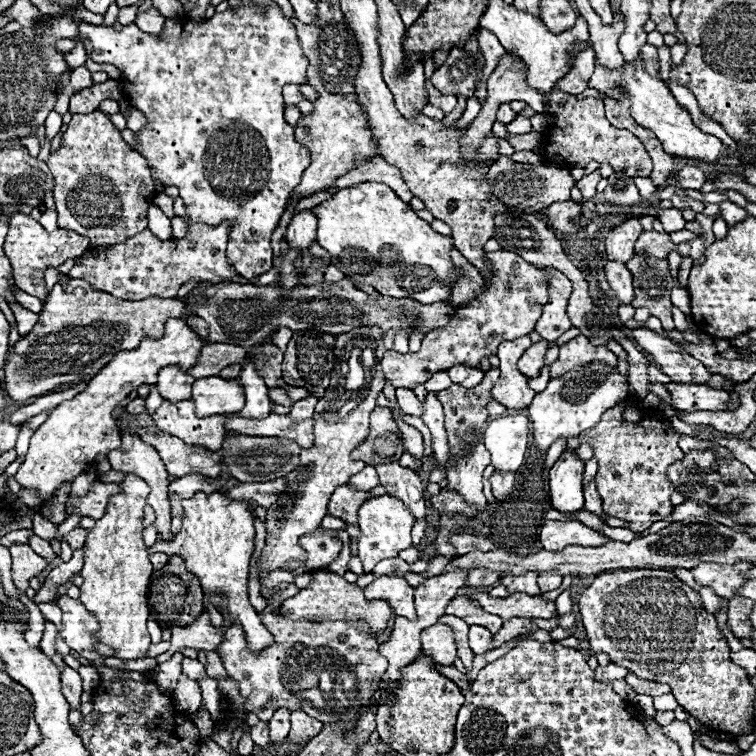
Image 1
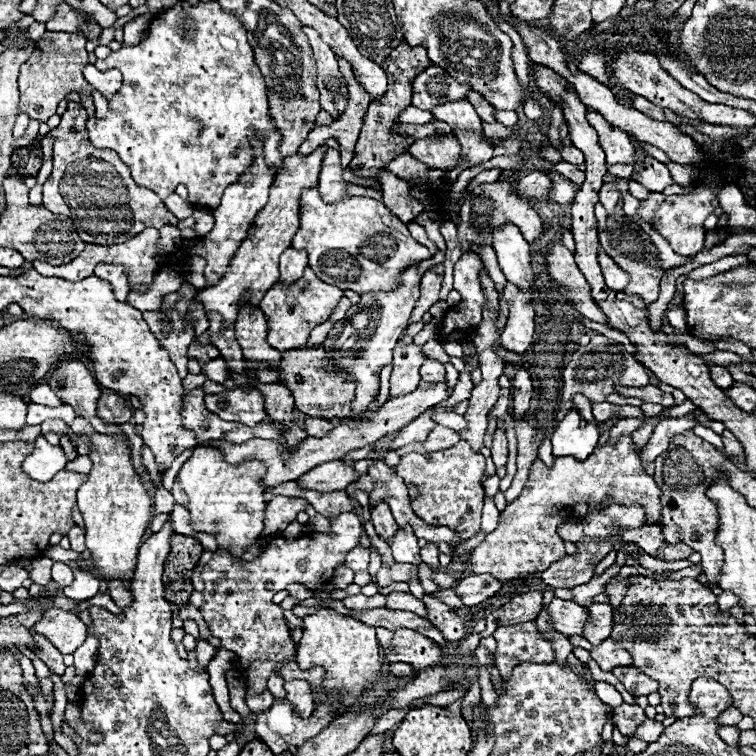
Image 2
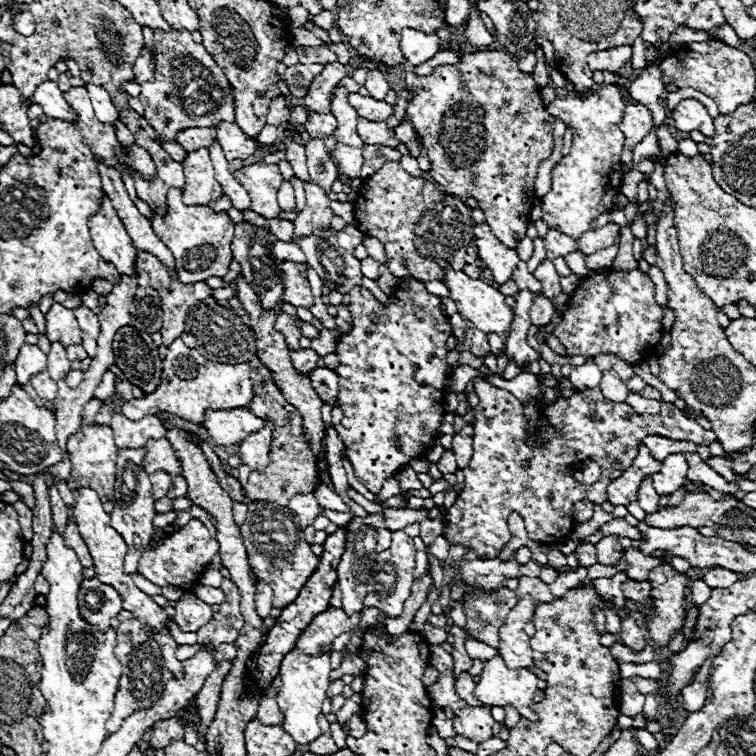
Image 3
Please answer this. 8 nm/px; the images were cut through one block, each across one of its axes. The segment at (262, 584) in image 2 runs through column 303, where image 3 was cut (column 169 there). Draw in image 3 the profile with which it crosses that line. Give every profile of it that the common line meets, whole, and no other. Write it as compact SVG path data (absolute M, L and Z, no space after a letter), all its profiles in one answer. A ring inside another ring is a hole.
M192 518L186 526L178 528L172 536L168 536L158 548L148 548L142 552L142 558L138 562L138 574L146 580L162 586L178 586L178 588L190 588L202 574L202 570L212 562L212 558L218 554L218 542L210 536L208 528ZM124 620L116 632L118 632L116 656L124 664L124 672L122 672L120 686L116 692L116 704L112 710L112 718L108 718L108 722L106 722L108 734L116 732L120 728L120 724L124 722L124 718L128 718L130 714L152 706L152 702L156 702L162 696L164 684L174 678L174 674L164 666L164 658L160 654L158 642L152 638L152 634L148 634L142 628L142 624L138 620Z

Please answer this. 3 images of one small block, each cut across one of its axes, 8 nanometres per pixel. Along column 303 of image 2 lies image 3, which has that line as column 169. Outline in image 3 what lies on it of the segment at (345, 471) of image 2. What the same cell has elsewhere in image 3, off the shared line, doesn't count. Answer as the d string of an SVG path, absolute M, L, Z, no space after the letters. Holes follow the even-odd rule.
M158 470L150 478L152 478L152 498L156 498L156 500L164 498L166 492L172 488L172 476L166 474L164 470Z

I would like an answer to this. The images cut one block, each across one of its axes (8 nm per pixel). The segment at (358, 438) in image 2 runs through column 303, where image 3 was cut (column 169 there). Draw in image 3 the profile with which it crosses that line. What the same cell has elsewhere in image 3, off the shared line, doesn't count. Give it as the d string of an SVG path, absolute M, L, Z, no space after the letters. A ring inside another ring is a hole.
M166 438L148 440L142 448L146 448L146 456L142 460L142 466L144 466L144 470L148 470L148 474L154 474L156 470L164 470L172 476L182 474L182 468L180 468L176 454L174 454L174 448Z

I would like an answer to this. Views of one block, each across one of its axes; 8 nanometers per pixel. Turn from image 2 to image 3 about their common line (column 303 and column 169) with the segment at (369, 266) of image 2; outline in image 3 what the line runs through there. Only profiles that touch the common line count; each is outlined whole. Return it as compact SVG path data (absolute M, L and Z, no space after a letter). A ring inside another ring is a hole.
M172 188L168 192L168 212L166 216L154 214L150 218L156 236L168 246L168 250L176 258L176 268L180 272L180 280L184 284L208 280L210 276L224 278L228 274L228 266L232 260L232 238L234 238L234 222L228 212L214 212L208 206L186 206L182 202L182 190Z

